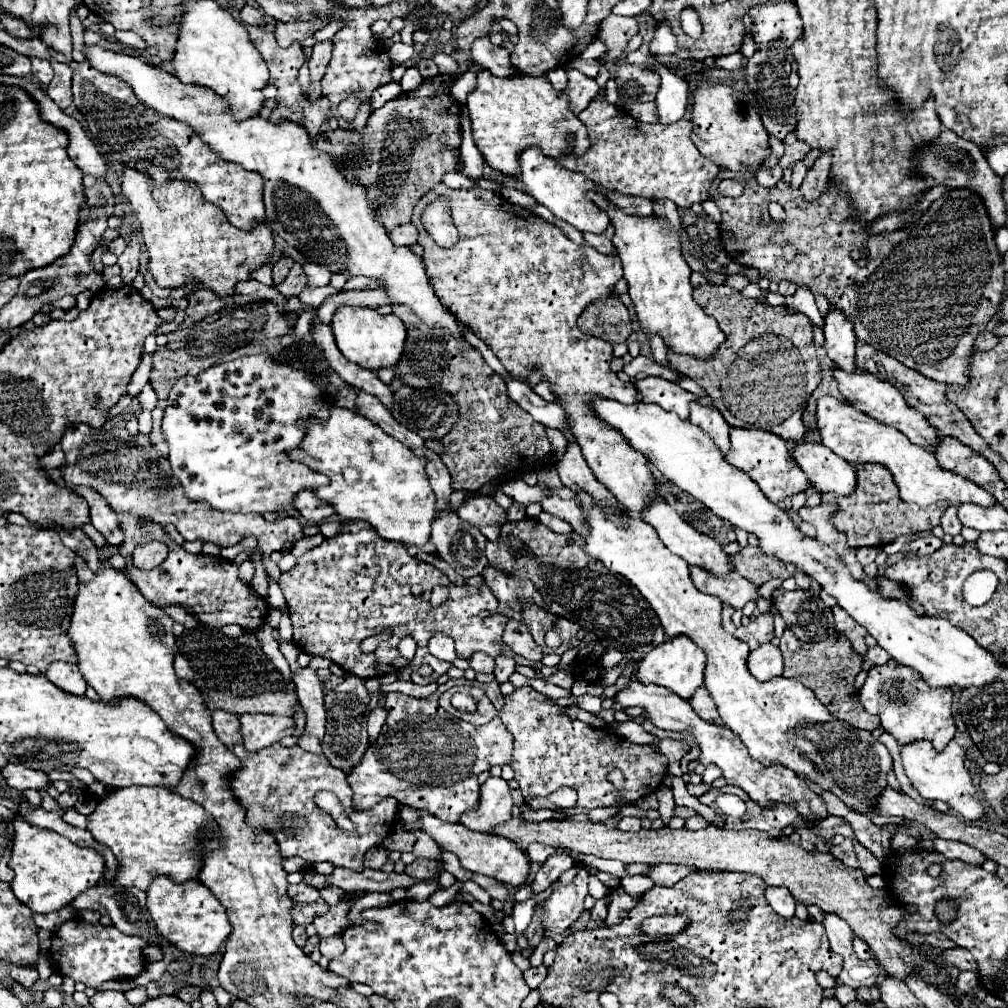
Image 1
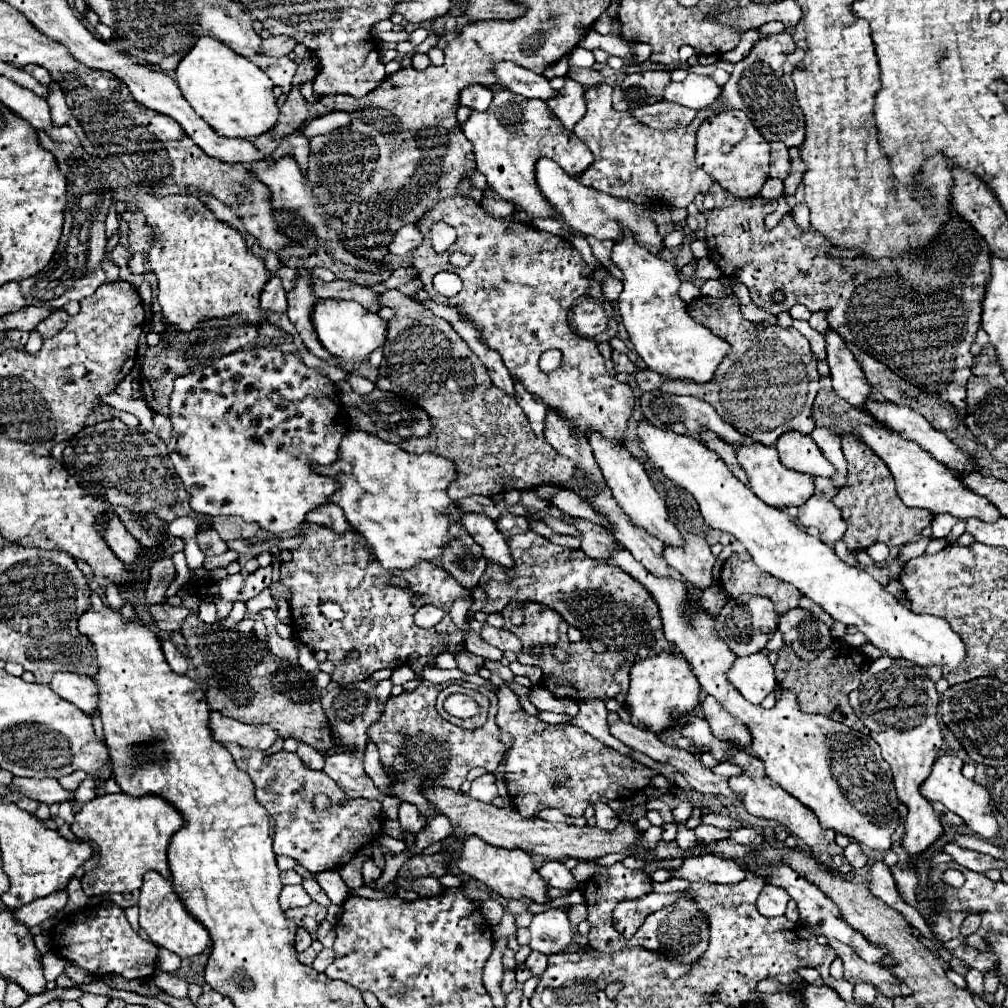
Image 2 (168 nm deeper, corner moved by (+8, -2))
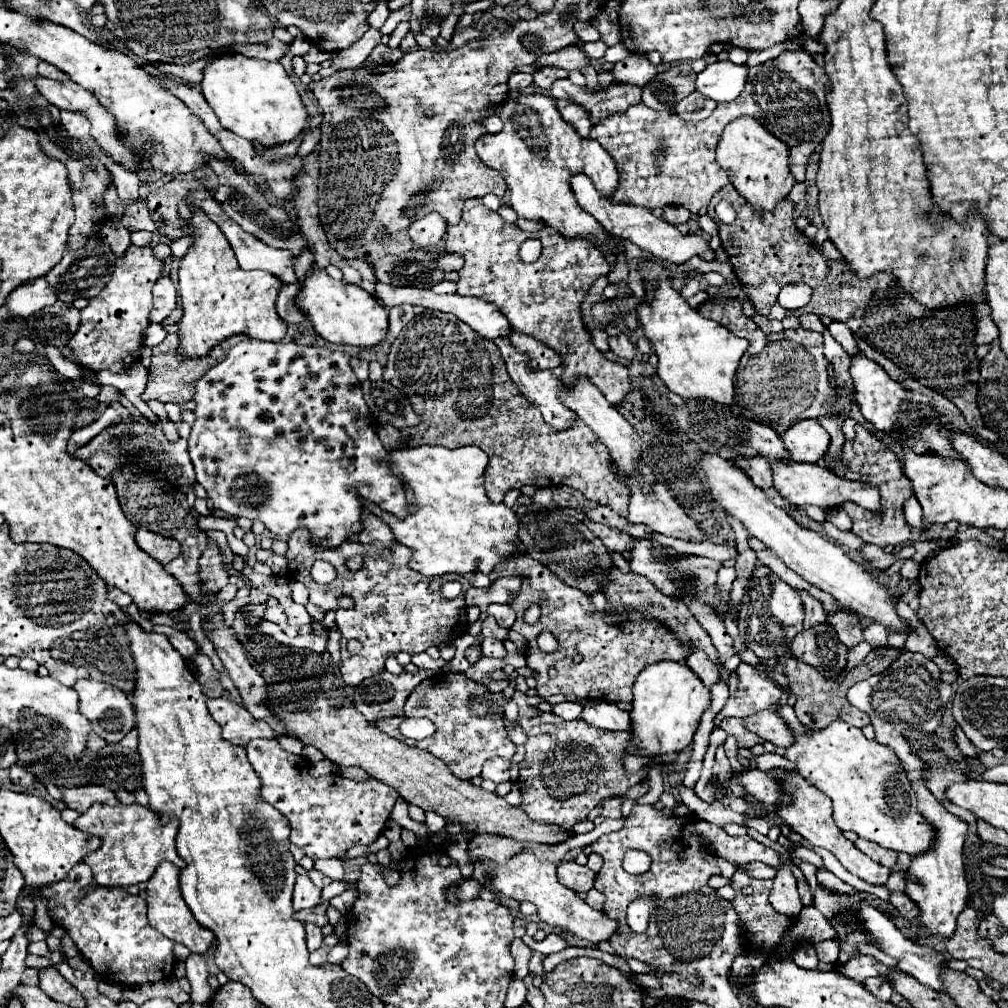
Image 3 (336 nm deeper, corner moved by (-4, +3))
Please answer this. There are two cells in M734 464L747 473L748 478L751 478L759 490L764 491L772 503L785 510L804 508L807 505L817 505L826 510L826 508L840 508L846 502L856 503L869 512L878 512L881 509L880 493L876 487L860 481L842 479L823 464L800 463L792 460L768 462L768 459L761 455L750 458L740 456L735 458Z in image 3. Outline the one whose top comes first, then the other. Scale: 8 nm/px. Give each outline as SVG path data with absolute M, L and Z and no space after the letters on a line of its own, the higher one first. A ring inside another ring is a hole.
M754 455L750 458L740 456L735 458L734 464L747 473L748 478L751 478L753 484L759 487L759 490L764 491L764 494L767 495L768 499L771 499L772 503L785 510L793 510L792 505L787 500L782 499L778 491L775 490L771 466L767 458L761 457L761 455Z
M780 460L770 462L770 466L775 490L782 499L792 505L793 509L817 505L826 510L826 508L840 508L846 502L856 503L869 512L878 512L881 509L880 493L876 487L860 481L842 479L823 464Z

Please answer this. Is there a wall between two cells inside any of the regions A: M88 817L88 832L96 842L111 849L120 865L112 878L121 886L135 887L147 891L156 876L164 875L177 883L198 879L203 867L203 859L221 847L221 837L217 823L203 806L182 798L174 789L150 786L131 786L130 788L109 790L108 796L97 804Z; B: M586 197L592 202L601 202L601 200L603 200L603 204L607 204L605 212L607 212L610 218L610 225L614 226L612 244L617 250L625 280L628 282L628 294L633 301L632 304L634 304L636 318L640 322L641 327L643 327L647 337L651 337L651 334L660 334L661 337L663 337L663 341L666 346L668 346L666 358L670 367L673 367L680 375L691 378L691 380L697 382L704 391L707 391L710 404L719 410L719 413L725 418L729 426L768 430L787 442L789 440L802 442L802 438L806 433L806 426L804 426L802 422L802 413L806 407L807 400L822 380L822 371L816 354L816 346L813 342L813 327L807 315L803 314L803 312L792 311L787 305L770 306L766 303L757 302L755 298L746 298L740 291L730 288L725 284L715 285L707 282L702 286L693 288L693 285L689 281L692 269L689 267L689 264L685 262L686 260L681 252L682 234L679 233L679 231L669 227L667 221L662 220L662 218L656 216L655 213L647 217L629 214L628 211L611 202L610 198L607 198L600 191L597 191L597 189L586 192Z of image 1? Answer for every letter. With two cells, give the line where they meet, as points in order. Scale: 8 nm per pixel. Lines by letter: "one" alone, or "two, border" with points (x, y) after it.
A: one
B: two, border (694, 288), (692, 297), (714, 319), (725, 339), (707, 357), (679, 353), (668, 347)

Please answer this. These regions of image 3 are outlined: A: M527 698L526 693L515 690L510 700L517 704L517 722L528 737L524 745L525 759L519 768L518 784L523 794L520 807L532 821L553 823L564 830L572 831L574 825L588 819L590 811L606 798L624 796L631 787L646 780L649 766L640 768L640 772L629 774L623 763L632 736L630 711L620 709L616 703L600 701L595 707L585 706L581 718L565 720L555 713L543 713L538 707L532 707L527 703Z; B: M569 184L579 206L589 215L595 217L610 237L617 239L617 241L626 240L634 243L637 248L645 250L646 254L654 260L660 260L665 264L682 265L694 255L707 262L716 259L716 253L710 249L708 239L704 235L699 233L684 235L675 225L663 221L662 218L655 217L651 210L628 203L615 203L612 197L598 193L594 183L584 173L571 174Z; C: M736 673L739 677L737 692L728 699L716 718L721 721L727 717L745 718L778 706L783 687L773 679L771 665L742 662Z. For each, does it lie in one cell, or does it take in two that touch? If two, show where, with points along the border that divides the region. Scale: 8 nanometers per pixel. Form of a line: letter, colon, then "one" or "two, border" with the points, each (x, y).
A: two, border (580, 718), (598, 728), (626, 730), (629, 732)
B: one
C: one

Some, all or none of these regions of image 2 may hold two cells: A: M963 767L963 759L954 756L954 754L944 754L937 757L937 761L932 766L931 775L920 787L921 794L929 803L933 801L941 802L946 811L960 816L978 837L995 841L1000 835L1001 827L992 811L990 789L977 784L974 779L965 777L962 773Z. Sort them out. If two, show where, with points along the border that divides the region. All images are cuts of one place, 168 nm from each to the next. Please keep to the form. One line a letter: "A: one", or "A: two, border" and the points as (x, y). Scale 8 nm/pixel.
A: one

